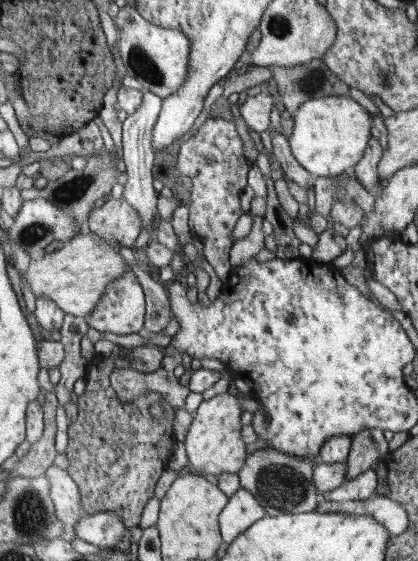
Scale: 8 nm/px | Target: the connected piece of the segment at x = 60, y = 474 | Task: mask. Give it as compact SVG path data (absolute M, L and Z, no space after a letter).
M55 464L50 465L45 474L50 478L50 496L57 506L57 520L65 527L62 539L72 542L78 538L74 532L75 525L79 524L86 514L82 506L82 489L77 482L74 482L67 470Z

